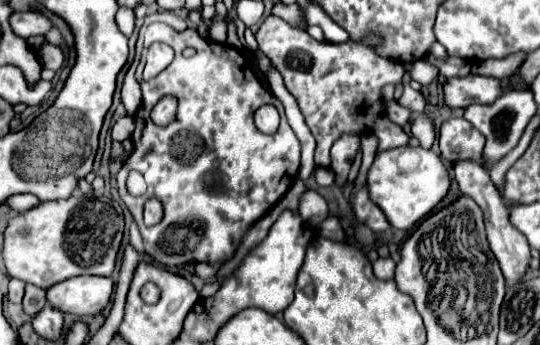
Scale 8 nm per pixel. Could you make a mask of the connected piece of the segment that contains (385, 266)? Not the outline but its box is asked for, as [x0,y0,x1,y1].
[373,258,395,280]

